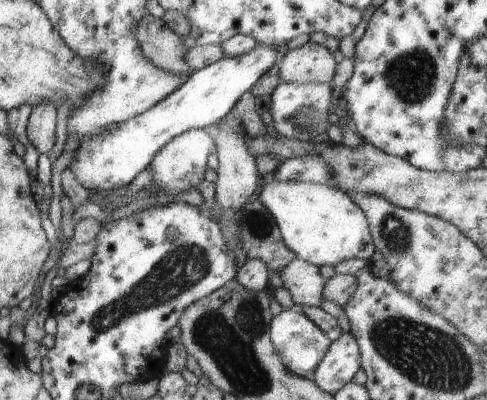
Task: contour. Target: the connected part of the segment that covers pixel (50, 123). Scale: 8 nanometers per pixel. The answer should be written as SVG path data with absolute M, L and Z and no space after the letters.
M40 104L32 109L26 128L26 136L38 154L51 154L56 142L56 104Z

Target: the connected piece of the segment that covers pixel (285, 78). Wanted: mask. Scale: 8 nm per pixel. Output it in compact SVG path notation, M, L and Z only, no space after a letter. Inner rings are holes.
M312 42L289 50L278 62L278 76L282 83L332 84L337 65L332 54Z

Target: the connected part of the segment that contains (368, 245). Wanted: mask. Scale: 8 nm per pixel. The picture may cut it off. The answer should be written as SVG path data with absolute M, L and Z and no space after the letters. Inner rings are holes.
M270 175L268 182L264 184L264 188L261 189L258 200L268 208L268 212L272 214L273 219L278 224L282 240L292 252L296 253L300 260L305 260L318 267L334 266L334 268L336 268L336 264L351 258L370 262L376 249L368 220L366 214L362 212L362 209L348 193L334 186L334 184L274 180L272 175Z

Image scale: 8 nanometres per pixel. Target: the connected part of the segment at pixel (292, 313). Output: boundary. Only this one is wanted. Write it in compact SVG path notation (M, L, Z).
M295 308L284 309L277 316L273 316L269 326L273 348L276 349L280 360L286 368L303 378L312 379L314 370L320 360L324 358L331 340L306 316Z

